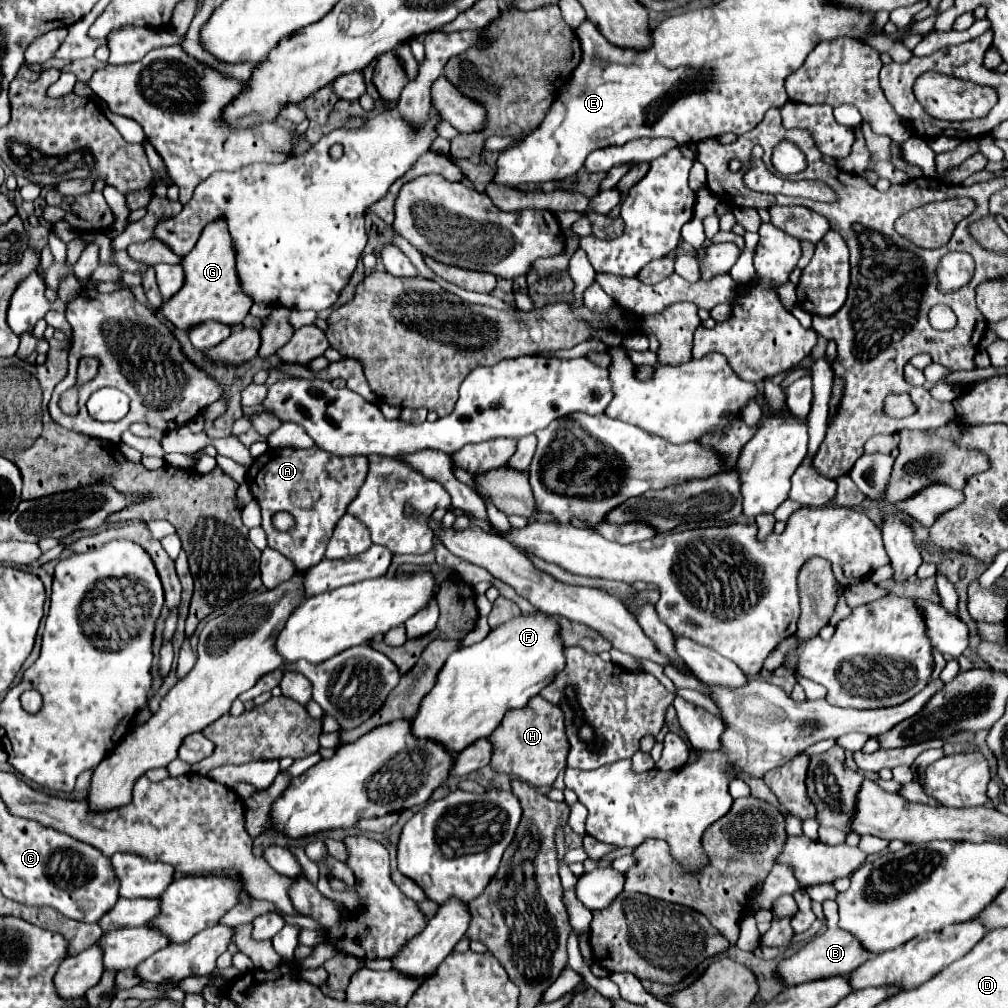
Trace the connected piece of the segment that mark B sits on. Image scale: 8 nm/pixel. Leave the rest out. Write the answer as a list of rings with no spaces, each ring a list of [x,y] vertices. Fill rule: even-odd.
[[[831,899],[823,901],[823,911],[825,911],[825,917],[829,923],[827,931],[823,935],[815,937],[813,941],[809,941],[795,955],[779,961],[779,965],[775,969],[775,977],[781,985],[793,987],[793,985],[801,985],[807,981],[841,977],[841,975],[851,973],[851,969],[859,967],[863,961],[867,961],[869,953],[863,953],[863,949],[859,949],[859,943],[849,933],[843,933],[843,929],[837,929],[837,905],[835,905],[835,901],[831,901]]]

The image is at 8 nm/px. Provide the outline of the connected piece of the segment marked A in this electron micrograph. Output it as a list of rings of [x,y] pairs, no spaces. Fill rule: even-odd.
[[[319,447],[309,449],[269,449],[265,455],[257,457],[253,469],[249,469],[249,479],[257,487],[249,487],[255,501],[263,511],[263,529],[271,549],[277,549],[289,557],[297,571],[317,565],[323,555],[327,541],[335,529],[335,523],[345,515],[347,505],[359,493],[369,469],[367,457],[335,457],[323,453]],[[275,511],[289,511],[297,525],[289,533],[279,533],[271,525],[271,515]]]

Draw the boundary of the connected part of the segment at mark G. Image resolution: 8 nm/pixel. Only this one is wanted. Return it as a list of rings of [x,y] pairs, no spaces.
[[[213,221],[203,229],[195,249],[181,259],[181,267],[185,275],[183,287],[161,305],[161,315],[177,329],[189,331],[203,321],[219,321],[233,327],[249,315],[253,301],[239,289],[237,273],[233,275],[235,253],[231,249],[231,237],[223,221]]]

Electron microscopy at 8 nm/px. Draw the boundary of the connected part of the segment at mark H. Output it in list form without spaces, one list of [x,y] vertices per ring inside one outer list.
[[[535,695],[521,709],[511,709],[501,721],[499,729],[491,733],[489,743],[493,745],[491,769],[519,777],[533,787],[551,787],[567,761],[567,737],[563,729],[563,711],[543,697]]]

